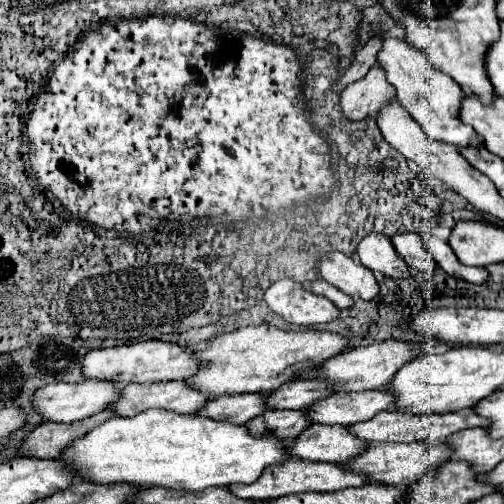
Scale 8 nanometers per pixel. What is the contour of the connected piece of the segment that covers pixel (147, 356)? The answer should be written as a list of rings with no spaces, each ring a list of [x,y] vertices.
[[[148,340],[130,346],[116,346],[116,348],[102,348],[92,350],[82,356],[82,374],[90,380],[108,380],[116,384],[146,384],[146,382],[168,382],[168,380],[186,380],[188,376],[196,374],[198,364],[194,360],[194,352],[184,350],[178,344]]]

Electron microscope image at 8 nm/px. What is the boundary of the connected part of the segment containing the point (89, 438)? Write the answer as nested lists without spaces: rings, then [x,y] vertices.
[[[146,410],[146,412],[142,412],[138,416],[132,416],[132,418],[114,416],[114,420],[106,420],[104,424],[96,426],[94,430],[90,430],[86,436],[76,438],[68,448],[64,448],[64,452],[58,456],[58,460],[62,462],[62,468],[66,472],[70,472],[74,478],[80,478],[84,482],[94,482],[94,484],[104,484],[104,486],[124,484],[126,482],[132,488],[164,486],[164,488],[170,488],[170,490],[198,492],[198,490],[204,490],[204,488],[210,488],[210,486],[230,486],[230,484],[252,484],[252,482],[256,482],[258,476],[262,476],[262,472],[264,472],[266,466],[278,464],[278,462],[282,462],[282,460],[288,458],[284,444],[286,442],[280,442],[276,438],[260,438],[260,440],[256,440],[254,436],[250,436],[250,432],[244,426],[236,426],[236,424],[230,424],[230,422],[216,422],[216,420],[210,420],[210,418],[200,418],[200,416],[192,416],[192,414],[174,414],[174,412],[166,412],[166,410]]]

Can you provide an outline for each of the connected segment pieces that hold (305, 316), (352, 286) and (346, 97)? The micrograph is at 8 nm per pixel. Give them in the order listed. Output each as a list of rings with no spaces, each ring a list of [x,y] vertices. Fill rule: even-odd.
[[[290,278],[276,280],[266,290],[264,300],[278,316],[296,326],[326,324],[330,320],[336,320],[340,314],[340,310],[328,298],[304,290],[300,282],[294,282]]]
[[[342,252],[328,254],[318,264],[318,270],[326,282],[330,282],[338,290],[346,292],[354,300],[358,300],[358,298],[372,300],[380,292],[374,274],[368,268],[364,268],[360,262],[356,262],[354,258],[342,254]]]
[[[376,64],[362,80],[348,84],[342,92],[340,106],[350,120],[362,120],[366,116],[376,116],[380,108],[396,98],[396,90],[386,80],[380,64]]]

